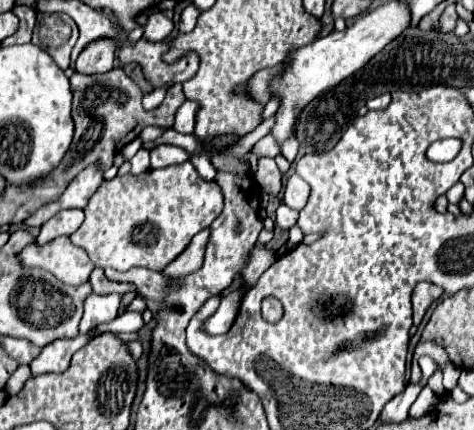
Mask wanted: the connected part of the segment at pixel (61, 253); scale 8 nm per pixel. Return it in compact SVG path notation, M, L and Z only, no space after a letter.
M59 237L49 245L29 245L21 251L21 261L27 267L41 267L51 271L67 285L83 285L89 281L93 261L89 255L71 243L69 237Z

